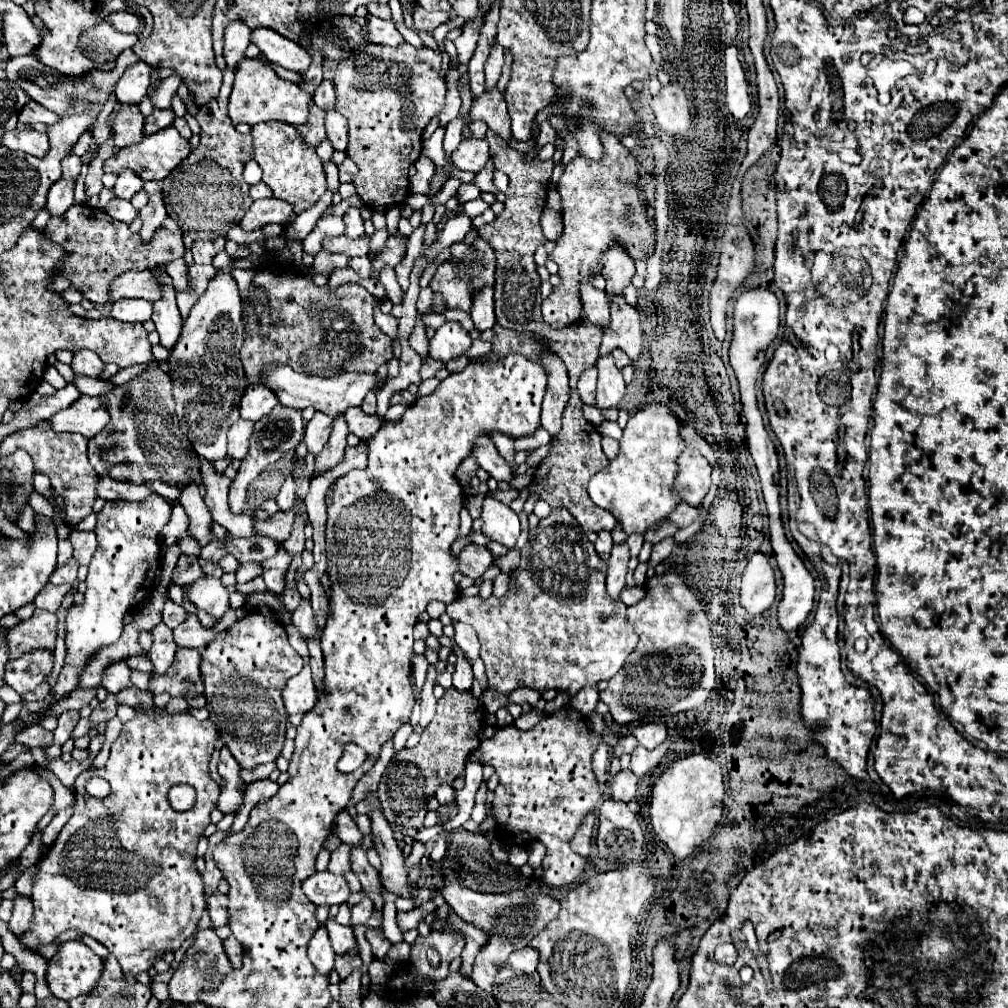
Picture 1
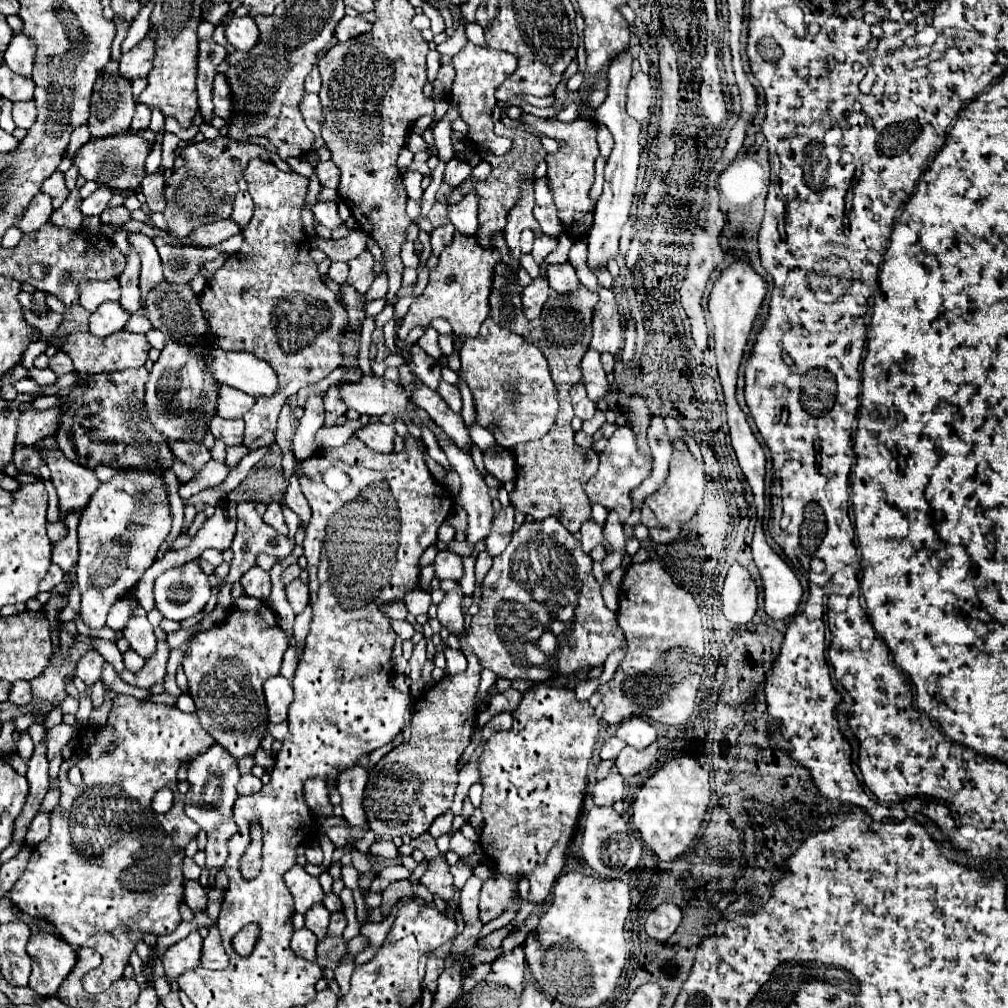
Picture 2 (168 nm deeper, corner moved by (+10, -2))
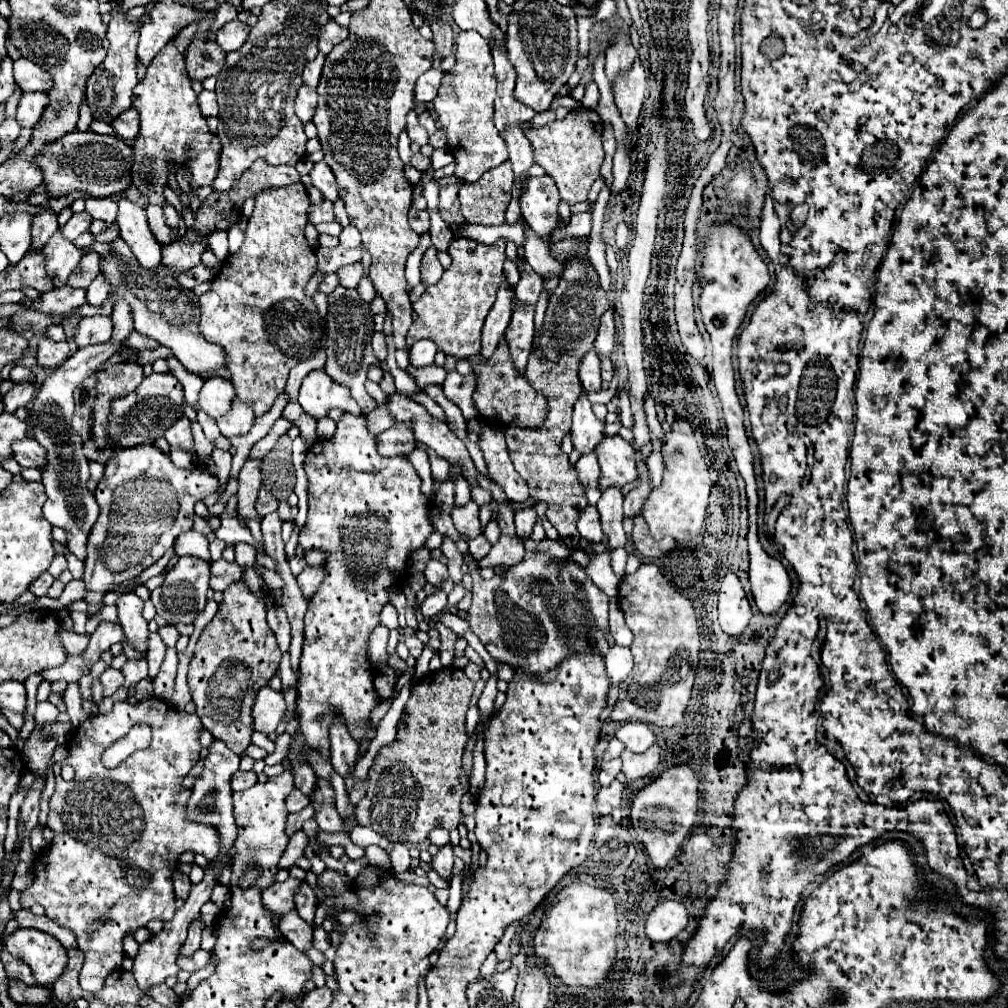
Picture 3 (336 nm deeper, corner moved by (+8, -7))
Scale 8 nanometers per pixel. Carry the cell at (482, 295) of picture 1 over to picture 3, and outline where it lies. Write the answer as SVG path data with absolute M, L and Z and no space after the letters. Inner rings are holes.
M462 238L450 244L448 254L452 258L452 266L444 270L438 284L428 286L418 302L412 304L416 320L406 334L406 346L410 348L418 340L432 340L446 356L464 360L470 358L470 354L480 352L480 332L484 318L494 306L496 290L500 288L502 262L506 260L504 240L500 238L494 244L480 244Z

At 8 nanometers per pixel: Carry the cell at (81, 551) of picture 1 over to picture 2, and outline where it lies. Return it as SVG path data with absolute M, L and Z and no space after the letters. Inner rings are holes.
M72 509L68 512L64 521L68 528L68 535L62 537L52 549L52 561L58 563L66 573L78 563L78 535L77 526L79 524L80 513Z

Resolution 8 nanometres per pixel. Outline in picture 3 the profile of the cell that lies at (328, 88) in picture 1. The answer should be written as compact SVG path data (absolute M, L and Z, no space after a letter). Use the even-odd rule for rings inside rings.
M318 54L312 62L308 62L308 66L304 68L304 82L312 88L318 86L320 80L320 72L322 72L322 64L324 64L324 54Z

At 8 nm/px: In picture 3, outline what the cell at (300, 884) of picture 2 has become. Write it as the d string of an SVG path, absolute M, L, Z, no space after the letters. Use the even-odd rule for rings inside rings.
M286 880L280 884L272 884L262 890L262 902L274 914L282 916L294 908L294 890L300 886L300 880Z

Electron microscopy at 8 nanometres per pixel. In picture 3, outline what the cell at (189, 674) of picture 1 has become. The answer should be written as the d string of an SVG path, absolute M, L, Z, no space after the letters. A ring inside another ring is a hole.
M106 668L106 672L100 676L100 684L102 684L102 694L104 698L110 698L122 684L124 684L124 676L120 670L114 668Z

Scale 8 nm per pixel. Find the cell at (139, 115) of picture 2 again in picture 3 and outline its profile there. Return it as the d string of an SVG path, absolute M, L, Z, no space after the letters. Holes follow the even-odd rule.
M126 110L124 114L120 114L120 118L116 118L116 122L110 122L114 136L122 138L122 140L132 140L138 134L138 114L136 110Z

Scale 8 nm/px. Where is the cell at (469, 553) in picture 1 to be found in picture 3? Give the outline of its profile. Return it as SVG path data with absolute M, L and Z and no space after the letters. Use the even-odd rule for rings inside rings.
M428 560L426 570L424 570L424 578L426 578L428 584L438 588L438 584L448 578L448 570L446 570L446 566L440 560Z

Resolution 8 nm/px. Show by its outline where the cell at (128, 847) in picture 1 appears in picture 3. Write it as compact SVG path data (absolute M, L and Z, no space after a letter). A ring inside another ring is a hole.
M148 698L138 704L114 702L110 714L92 716L74 730L70 752L64 760L64 764L74 768L74 780L62 780L62 764L52 766L56 778L56 790L50 798L48 814L48 828L54 832L52 850L34 860L36 878L34 884L22 892L22 906L32 908L34 904L42 904L50 920L76 934L78 948L86 954L84 968L80 972L80 986L88 992L102 990L104 978L112 970L120 968L124 958L122 936L126 932L136 932L152 918L162 918L166 922L174 916L176 898L170 876L178 864L178 856L182 852L194 852L204 854L212 862L212 858L220 854L220 836L216 834L216 828L186 818L190 790L184 786L184 778L200 758L200 726L202 722L196 714L180 712L160 698ZM140 722L146 722L152 728L150 748L134 752L116 768L106 768L102 764L102 752L116 740L124 738L128 730Z

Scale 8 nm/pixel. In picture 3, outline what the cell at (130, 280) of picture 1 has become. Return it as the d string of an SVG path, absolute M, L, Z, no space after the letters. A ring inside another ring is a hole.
M60 286L48 292L40 294L38 302L32 302L28 298L20 300L20 304L28 306L34 312L44 312L44 314L74 314L74 308L82 306L86 302L86 290L70 288L70 286Z

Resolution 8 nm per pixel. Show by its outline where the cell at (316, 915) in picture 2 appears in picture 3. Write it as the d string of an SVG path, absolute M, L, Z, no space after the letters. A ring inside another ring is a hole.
M302 880L300 884L300 890L296 890L296 912L308 922L312 924L314 920L314 912L316 912L316 894L314 890Z

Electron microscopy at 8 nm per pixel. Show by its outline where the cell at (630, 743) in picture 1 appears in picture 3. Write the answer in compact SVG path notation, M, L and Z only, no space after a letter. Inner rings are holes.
M613 737L608 742L608 747L604 752L603 758L604 760L607 761L618 758L623 750L624 750L624 744L620 740L618 740L618 738Z

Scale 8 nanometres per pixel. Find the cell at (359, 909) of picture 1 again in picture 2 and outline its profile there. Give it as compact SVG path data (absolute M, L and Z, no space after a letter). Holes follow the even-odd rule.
M340 911L340 913L332 913L332 917L330 917L330 935L342 935L344 933L344 929L346 929L346 925L348 925L348 921L346 921L346 917L344 917L344 913Z

